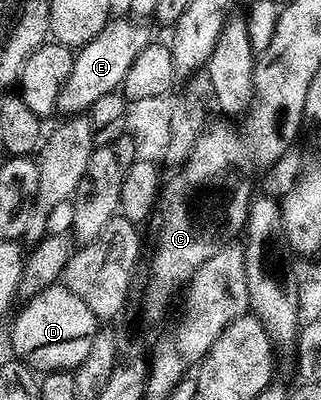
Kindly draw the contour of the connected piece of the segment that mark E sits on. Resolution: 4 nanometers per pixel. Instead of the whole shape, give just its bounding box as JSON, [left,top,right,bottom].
[59,16,155,116]

